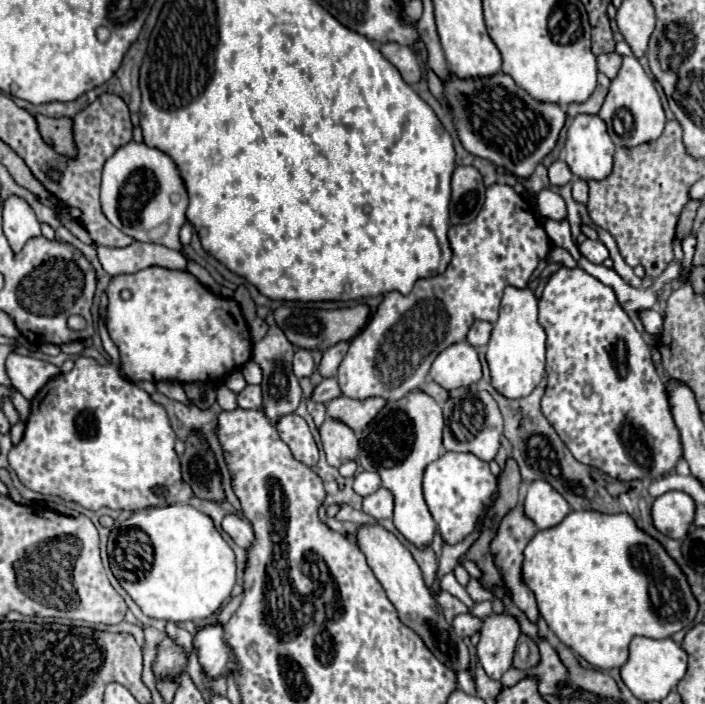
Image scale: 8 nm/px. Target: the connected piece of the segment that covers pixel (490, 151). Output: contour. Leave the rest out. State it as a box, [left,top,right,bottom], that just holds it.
[444,72,566,180]

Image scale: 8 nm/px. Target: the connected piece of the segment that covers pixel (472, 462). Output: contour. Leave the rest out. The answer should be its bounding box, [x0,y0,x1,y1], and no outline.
[424,452,496,544]

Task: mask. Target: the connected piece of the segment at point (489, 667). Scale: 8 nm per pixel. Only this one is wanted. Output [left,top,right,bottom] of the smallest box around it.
[476,614,520,680]

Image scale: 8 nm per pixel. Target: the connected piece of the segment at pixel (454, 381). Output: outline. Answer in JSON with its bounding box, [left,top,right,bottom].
[428,340,482,390]

